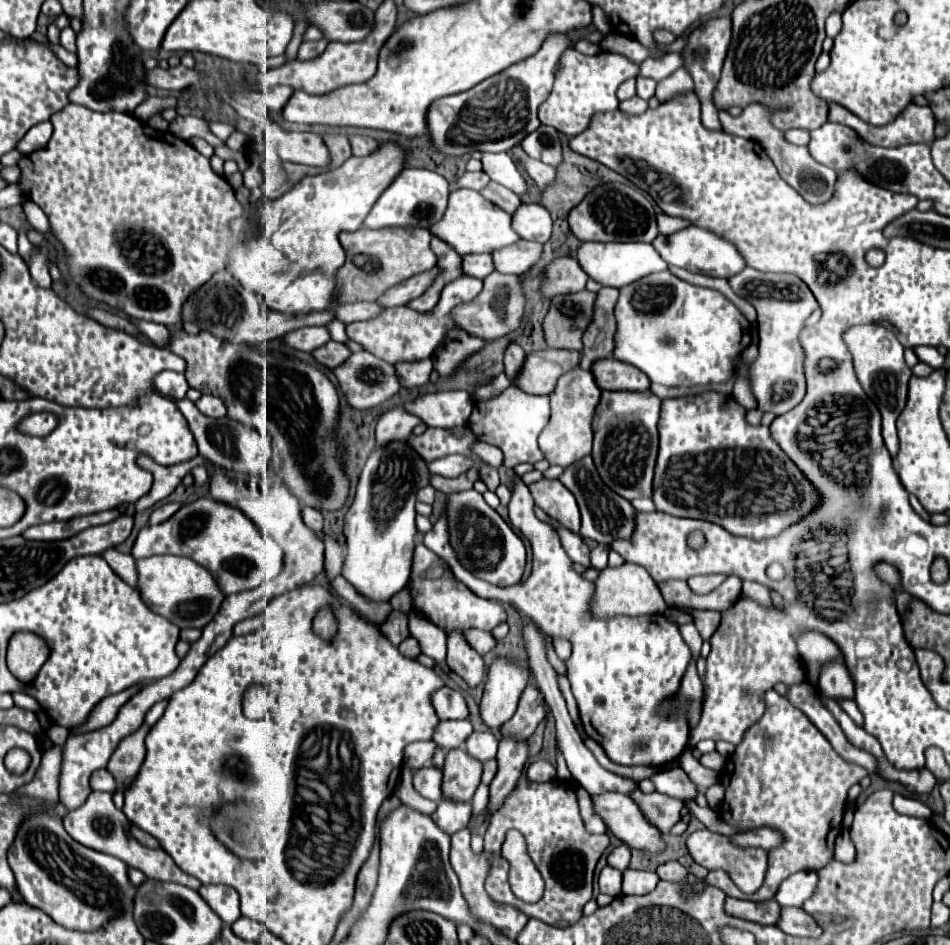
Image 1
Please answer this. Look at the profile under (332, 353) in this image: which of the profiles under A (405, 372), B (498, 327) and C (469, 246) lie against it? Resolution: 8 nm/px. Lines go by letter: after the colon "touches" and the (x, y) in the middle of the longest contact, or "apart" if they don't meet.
A: apart
B: apart
C: apart

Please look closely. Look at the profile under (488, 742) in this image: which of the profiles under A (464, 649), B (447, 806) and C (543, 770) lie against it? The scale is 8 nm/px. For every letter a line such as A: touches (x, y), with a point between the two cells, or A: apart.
A: apart
B: apart
C: apart

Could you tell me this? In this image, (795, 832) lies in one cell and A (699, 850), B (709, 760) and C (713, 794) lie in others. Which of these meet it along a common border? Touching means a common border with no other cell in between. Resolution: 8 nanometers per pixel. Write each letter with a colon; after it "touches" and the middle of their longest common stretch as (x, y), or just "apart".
A: touches (736, 884)
B: touches (723, 766)
C: touches (723, 794)

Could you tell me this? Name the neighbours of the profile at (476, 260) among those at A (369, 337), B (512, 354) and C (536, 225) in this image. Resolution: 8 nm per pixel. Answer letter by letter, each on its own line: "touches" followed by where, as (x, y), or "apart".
A: touches (473, 276)
B: apart
C: apart

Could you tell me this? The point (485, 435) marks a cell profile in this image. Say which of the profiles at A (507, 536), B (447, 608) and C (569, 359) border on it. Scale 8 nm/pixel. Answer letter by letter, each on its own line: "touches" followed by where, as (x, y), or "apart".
A: apart
B: apart
C: touches (526, 392)

